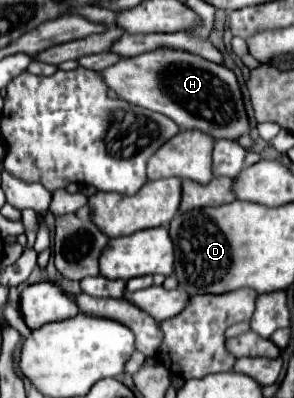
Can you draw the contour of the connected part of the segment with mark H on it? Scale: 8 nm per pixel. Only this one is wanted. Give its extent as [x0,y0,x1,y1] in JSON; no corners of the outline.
[78,49,250,139]

